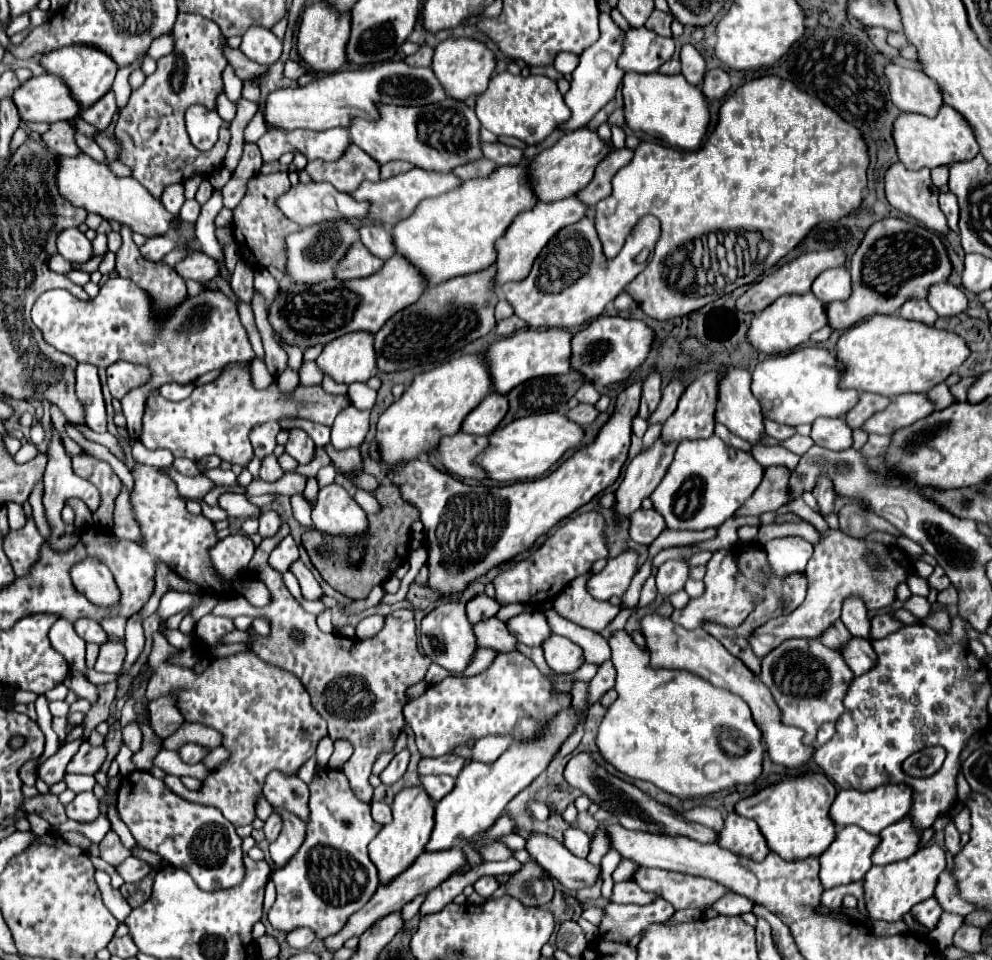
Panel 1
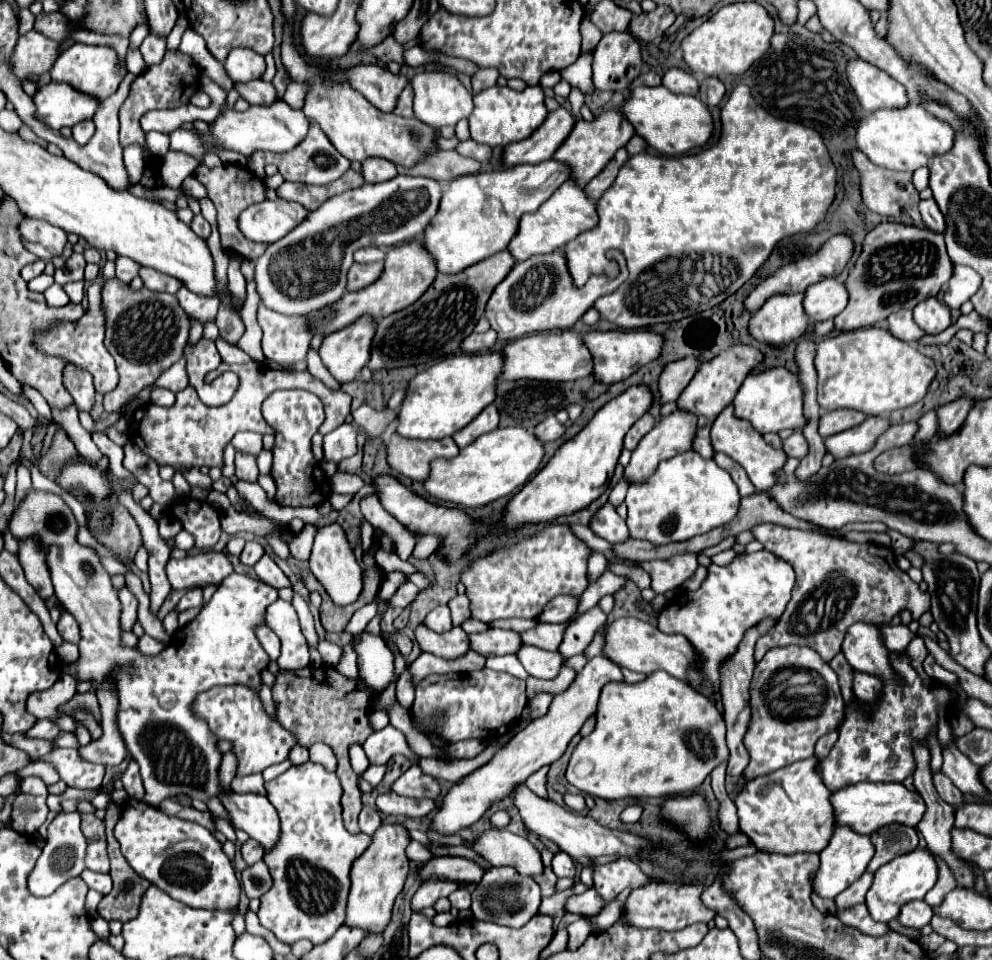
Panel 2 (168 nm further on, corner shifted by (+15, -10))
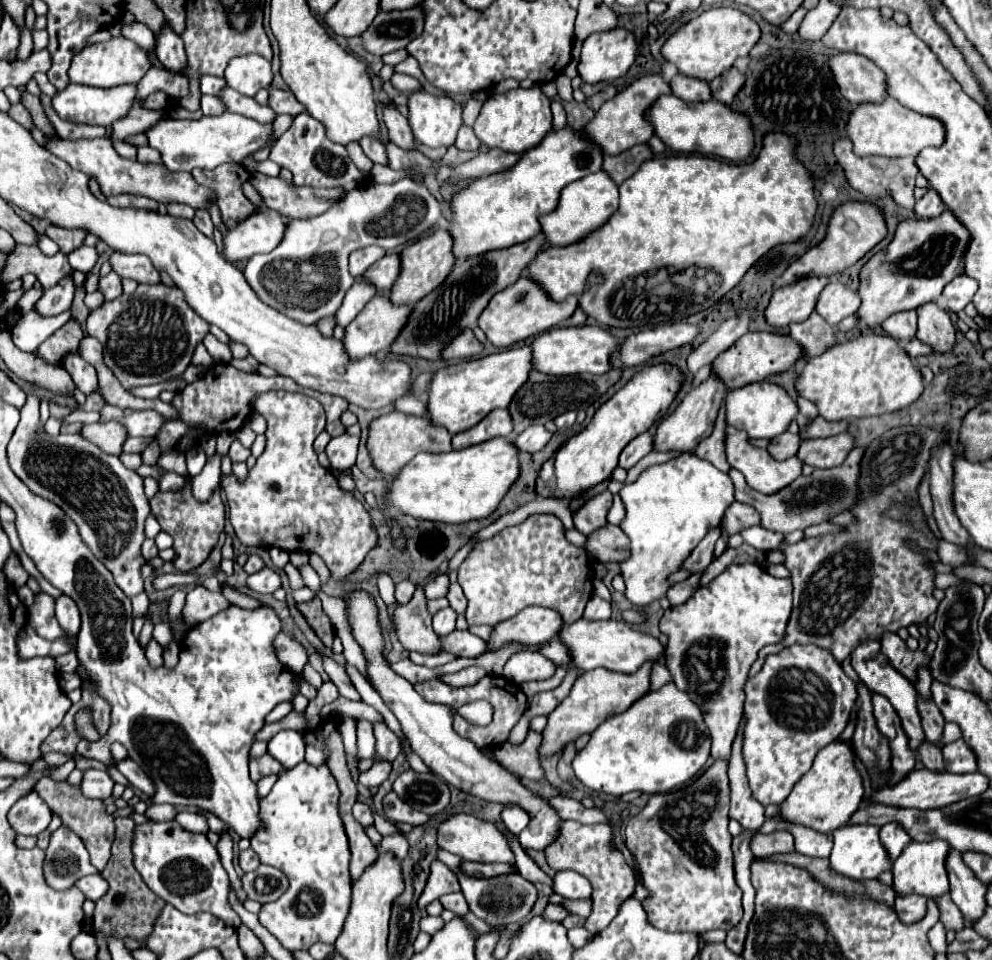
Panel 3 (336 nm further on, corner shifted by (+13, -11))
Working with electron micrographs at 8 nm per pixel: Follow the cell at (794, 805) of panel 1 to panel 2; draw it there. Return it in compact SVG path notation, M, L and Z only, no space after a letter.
M810 756L806 760L800 760L792 766L786 766L778 772L772 772L768 776L756 778L746 784L746 790L736 798L738 806L738 818L740 818L740 830L750 836L752 844L762 852L778 852L778 854L796 854L796 852L820 852L828 840L832 838L836 820L832 812L832 804L828 796L832 792L826 788L820 772L818 772L820 760L816 756Z

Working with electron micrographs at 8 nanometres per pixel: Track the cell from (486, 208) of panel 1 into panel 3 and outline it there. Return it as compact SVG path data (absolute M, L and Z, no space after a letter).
M564 127L550 131L540 145L526 151L508 171L470 181L450 201L448 233L454 237L454 257L466 261L494 249L506 249L540 233L538 217L556 209L562 187L602 169L602 153L584 141L580 133Z

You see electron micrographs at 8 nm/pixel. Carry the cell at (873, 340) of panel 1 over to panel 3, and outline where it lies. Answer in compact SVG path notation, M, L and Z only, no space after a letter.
M860 333L846 343L834 345L834 349L828 349L826 353L822 353L822 357L814 357L814 361L808 361L796 379L796 389L798 393L802 393L802 397L810 399L818 407L820 415L826 421L840 421L840 419L848 421L858 417L872 417L900 411L906 405L912 405L922 395L924 383L918 365L910 359L906 349L896 339L888 335Z

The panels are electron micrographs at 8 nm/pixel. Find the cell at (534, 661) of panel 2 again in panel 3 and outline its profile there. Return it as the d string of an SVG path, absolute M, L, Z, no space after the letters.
M520 651L508 659L508 663L504 665L502 677L520 685L524 681L550 679L554 675L554 671L556 671L556 665L550 659L546 659L542 653Z

